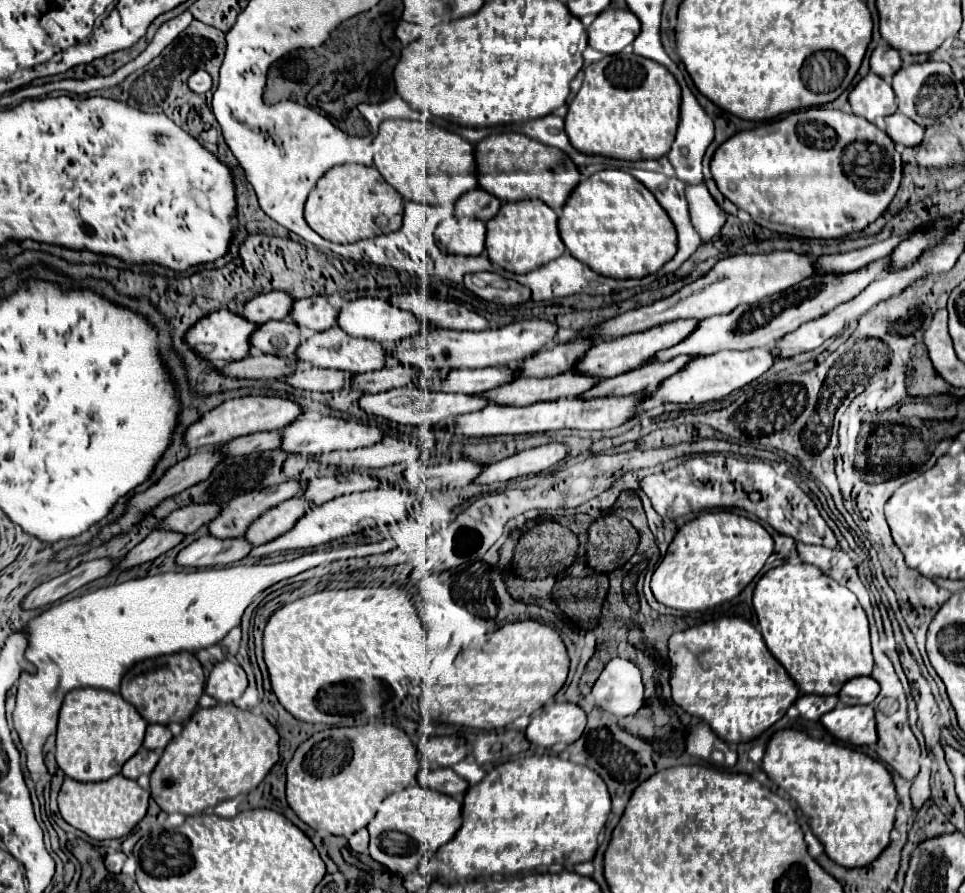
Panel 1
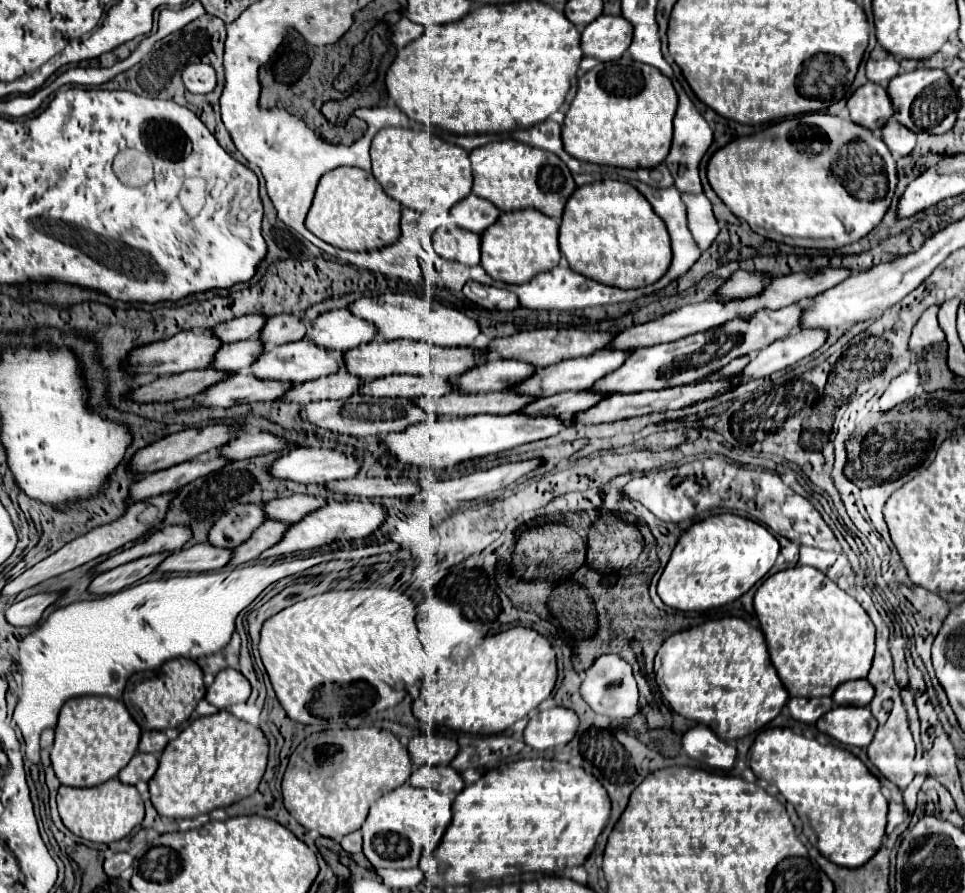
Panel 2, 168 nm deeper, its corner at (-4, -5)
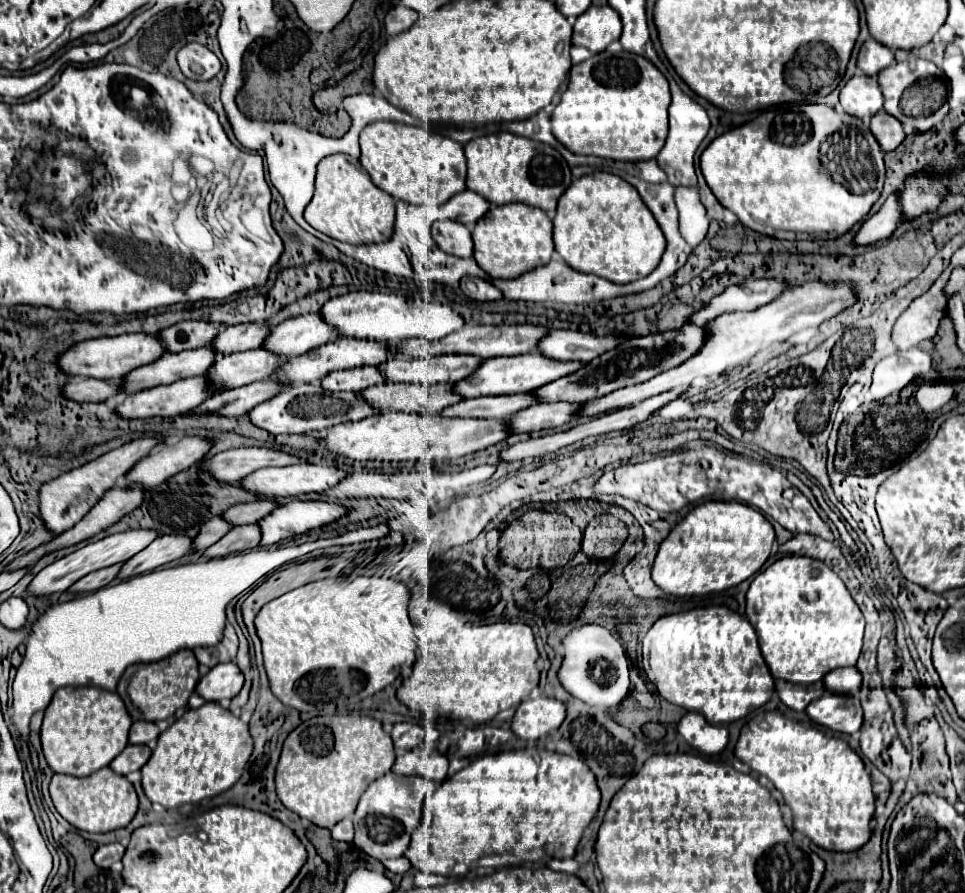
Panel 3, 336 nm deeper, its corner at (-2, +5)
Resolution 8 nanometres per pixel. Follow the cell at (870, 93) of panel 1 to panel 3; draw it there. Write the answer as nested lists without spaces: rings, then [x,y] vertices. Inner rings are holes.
[[[857,73],[847,81],[847,85],[841,89],[839,99],[845,113],[853,117],[875,115],[875,111],[883,107],[883,95],[879,91],[877,77],[869,77],[863,73]]]

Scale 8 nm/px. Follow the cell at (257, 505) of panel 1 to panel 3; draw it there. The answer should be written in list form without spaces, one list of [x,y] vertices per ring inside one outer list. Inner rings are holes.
[[[221,517],[209,519],[207,523],[201,525],[201,531],[199,531],[197,537],[193,539],[193,553],[205,551],[209,545],[217,543],[229,529],[231,529],[231,525],[229,525],[227,521],[223,521]]]

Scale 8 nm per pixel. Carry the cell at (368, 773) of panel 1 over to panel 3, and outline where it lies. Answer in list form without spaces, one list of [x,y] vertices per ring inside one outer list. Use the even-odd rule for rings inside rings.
[[[363,715],[313,717],[295,727],[283,743],[275,775],[277,797],[299,817],[331,829],[341,819],[353,815],[359,795],[371,781],[385,775],[393,761],[391,737],[377,719]]]

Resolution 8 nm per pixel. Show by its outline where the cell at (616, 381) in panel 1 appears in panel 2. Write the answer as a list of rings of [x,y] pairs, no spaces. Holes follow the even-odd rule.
[[[569,391],[569,393],[559,393],[547,399],[539,399],[533,403],[529,409],[523,409],[525,413],[533,415],[555,415],[555,417],[565,417],[565,415],[577,415],[581,411],[587,411],[595,407],[599,401],[607,399],[607,393],[593,393],[593,391]]]

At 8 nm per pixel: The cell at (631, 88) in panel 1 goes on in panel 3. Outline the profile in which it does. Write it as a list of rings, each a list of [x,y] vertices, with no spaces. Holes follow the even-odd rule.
[[[611,45],[603,53],[571,67],[567,91],[561,95],[561,103],[551,113],[551,129],[555,139],[575,155],[595,155],[615,161],[653,159],[667,139],[669,101],[669,83],[651,61]]]

